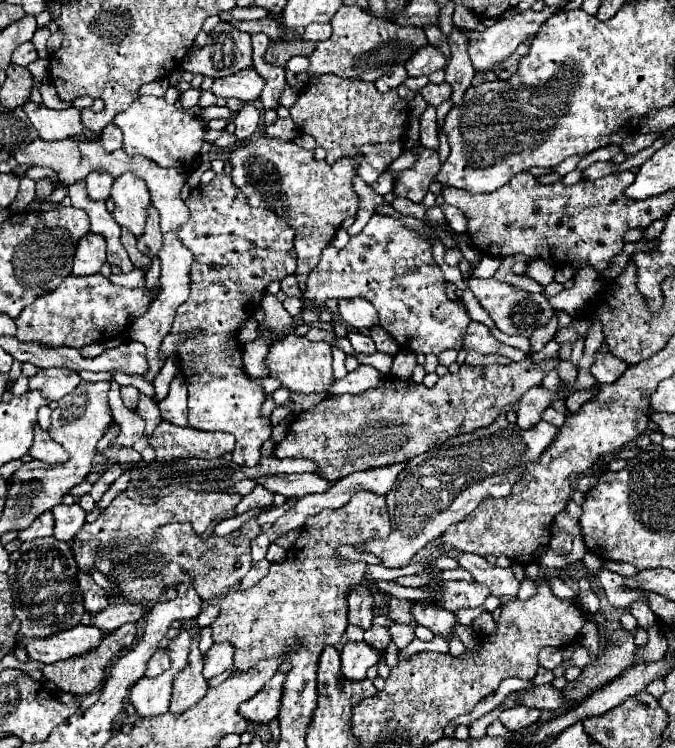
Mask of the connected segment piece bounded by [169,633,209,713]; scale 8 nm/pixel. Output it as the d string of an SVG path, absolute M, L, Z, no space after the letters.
M197 633L193 637L191 653L189 653L189 659L187 659L187 667L181 669L173 679L171 707L169 707L173 713L183 713L191 705L195 705L209 689L207 681L205 681L205 677L201 673L203 655L199 651L199 637L201 637L201 633Z

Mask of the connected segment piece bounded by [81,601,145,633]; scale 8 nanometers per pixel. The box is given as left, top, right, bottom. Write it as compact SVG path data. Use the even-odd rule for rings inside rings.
M109 603L101 613L97 615L89 615L85 613L81 623L89 623L101 631L113 631L125 623L135 623L141 619L141 615L145 613L143 605L137 605L137 603Z

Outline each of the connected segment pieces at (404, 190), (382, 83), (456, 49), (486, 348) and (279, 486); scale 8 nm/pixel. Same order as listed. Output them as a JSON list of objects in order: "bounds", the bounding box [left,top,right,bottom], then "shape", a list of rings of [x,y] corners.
[{"bounds":[393,147,441,203],"shape":[[[417,147],[415,167],[405,169],[395,175],[393,195],[411,199],[413,203],[421,203],[439,169],[441,169],[439,153],[435,149]]]},{"bounds":[375,65,407,91],"shape":[[[397,65],[391,73],[383,75],[381,79],[377,79],[375,85],[377,85],[379,91],[389,91],[389,89],[399,87],[405,79],[407,79],[407,71],[405,71],[405,67],[403,67],[403,65]]]},{"bounds":[445,29,475,105],"shape":[[[453,29],[449,35],[449,47],[451,47],[451,59],[445,67],[445,81],[453,87],[451,101],[455,105],[461,103],[465,91],[471,87],[471,79],[475,75],[473,63],[469,63],[467,53],[469,41],[465,39],[465,33],[461,29]]]},{"bounds":[465,321,525,361],"shape":[[[471,321],[469,327],[467,327],[465,351],[477,351],[477,353],[483,353],[483,355],[497,353],[497,355],[503,355],[511,361],[521,361],[525,357],[523,351],[509,347],[509,345],[503,345],[503,343],[497,343],[497,339],[491,335],[491,331],[479,321]]]},{"bounds":[255,473,333,497],"shape":[[[301,473],[301,475],[267,475],[255,479],[257,485],[265,487],[271,493],[279,493],[283,497],[303,497],[309,493],[323,493],[333,483],[321,479],[317,473]]]}]

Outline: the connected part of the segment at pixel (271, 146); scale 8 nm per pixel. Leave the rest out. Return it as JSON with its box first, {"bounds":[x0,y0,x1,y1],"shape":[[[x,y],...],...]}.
{"bounds":[229,135,359,273],"shape":[[[261,135],[249,141],[245,147],[237,147],[229,153],[233,167],[233,183],[247,195],[253,207],[265,207],[281,215],[295,229],[297,273],[311,273],[321,257],[321,251],[331,243],[333,235],[347,217],[355,217],[359,199],[353,191],[351,179],[357,175],[357,159],[339,159],[329,165],[317,161],[313,151],[305,151],[293,141],[271,139]]]}

